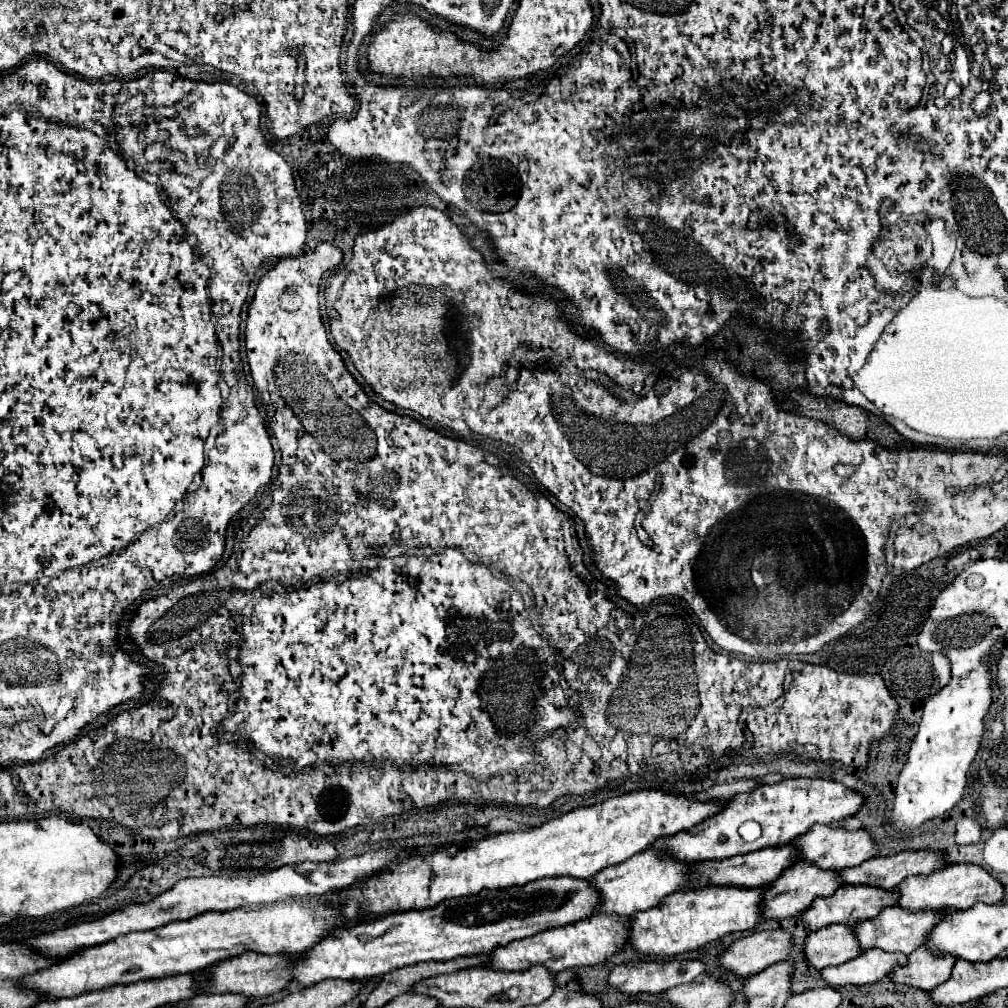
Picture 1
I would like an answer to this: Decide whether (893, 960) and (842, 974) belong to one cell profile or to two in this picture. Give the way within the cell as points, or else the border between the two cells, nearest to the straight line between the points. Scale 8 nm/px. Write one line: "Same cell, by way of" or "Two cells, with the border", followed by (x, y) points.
Same cell, by way of (869, 967)

